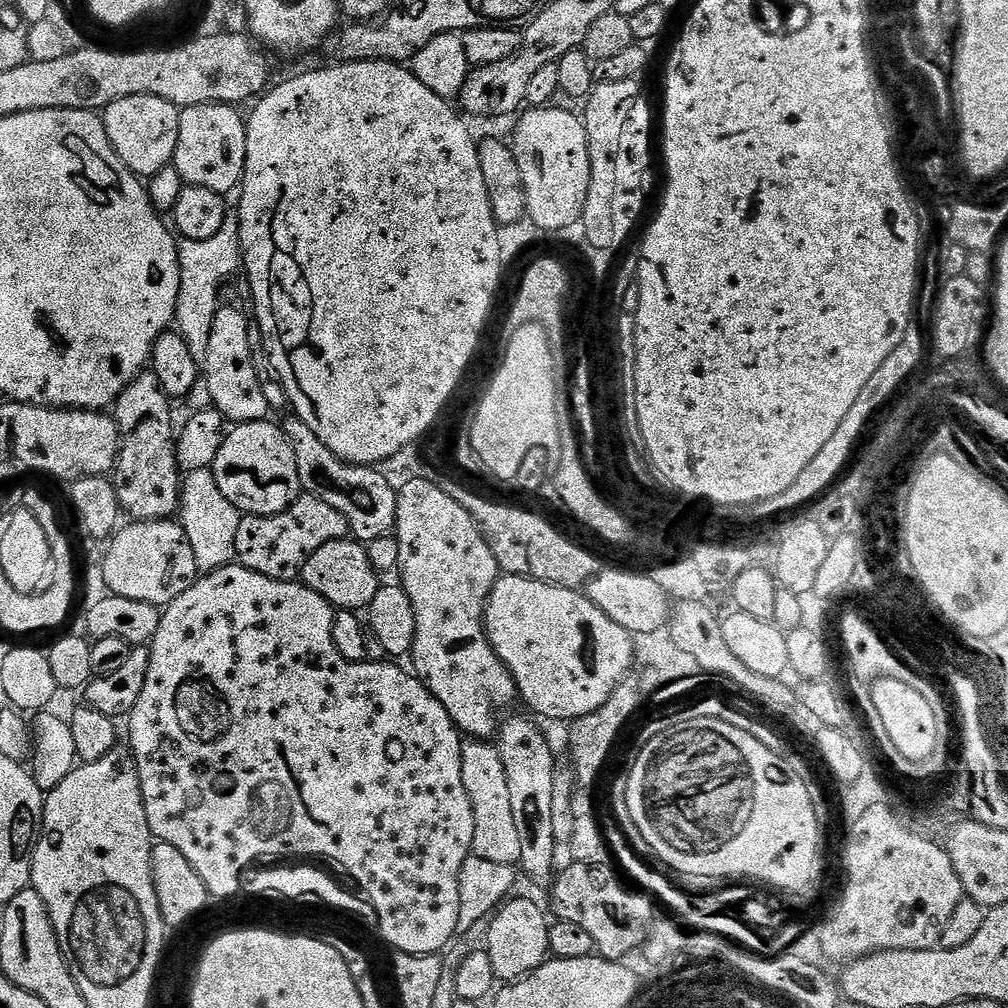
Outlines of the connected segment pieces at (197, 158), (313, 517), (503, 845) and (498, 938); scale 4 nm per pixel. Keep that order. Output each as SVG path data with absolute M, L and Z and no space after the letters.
M199 104L181 111L174 165L185 185L202 186L206 190L214 190L221 194L237 191L240 181L244 178L248 129L245 117L243 115L240 117L236 112L239 111L230 104Z
M301 494L285 512L273 516L245 515L241 519L236 539L236 560L244 568L266 574L266 578L296 580L318 546L343 540L348 535L347 520L338 510L328 506L322 498Z
M468 742L462 750L462 778L474 810L474 842L472 852L490 862L512 864L520 859L520 839L512 830L510 794L506 790L506 770L502 766L499 747L492 742Z
M511 900L501 903L487 921L489 924L486 951L490 958L490 966L497 981L500 982L515 982L521 980L523 976L529 976L533 970L541 968L550 956L548 946L550 920L546 912L544 917L543 910L532 900Z

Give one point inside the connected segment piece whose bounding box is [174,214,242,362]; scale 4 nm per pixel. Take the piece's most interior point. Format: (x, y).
(204, 264)

